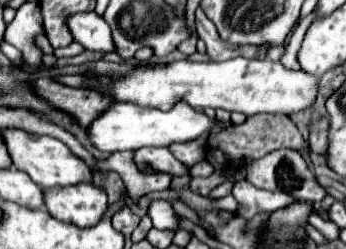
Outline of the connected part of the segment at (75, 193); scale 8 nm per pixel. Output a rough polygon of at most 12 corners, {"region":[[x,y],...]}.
{"region":[[93,184],[45,190],[57,220],[95,226],[109,210]]}

